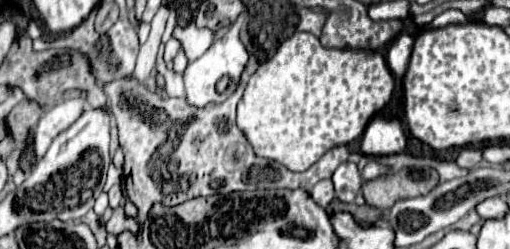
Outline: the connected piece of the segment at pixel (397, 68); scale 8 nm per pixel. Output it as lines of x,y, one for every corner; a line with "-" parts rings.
398,36
394,40
394,44
390,46
388,50
388,66
390,70
394,72
394,76
404,76
406,74
406,68
408,68
408,60
410,60
410,52
412,52
412,44
410,44
410,38
408,36

